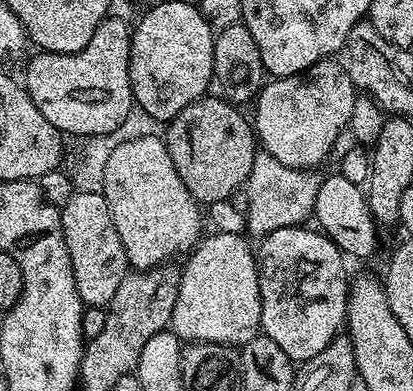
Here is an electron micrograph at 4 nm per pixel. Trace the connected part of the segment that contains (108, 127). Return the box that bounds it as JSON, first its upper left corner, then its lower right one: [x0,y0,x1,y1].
[25,16,135,140]

